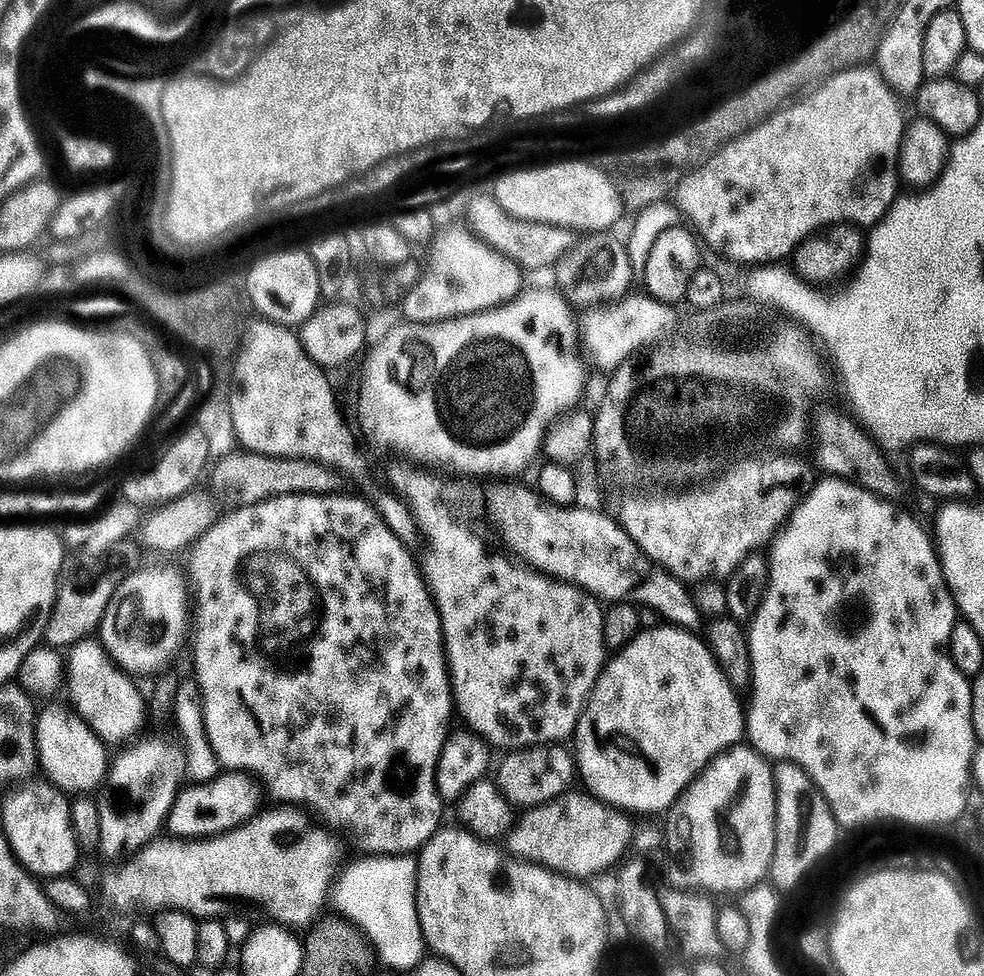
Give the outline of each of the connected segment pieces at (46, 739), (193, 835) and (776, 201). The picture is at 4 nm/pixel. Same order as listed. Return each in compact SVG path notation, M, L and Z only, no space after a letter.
M48 708L45 712L41 711L36 718L36 751L38 753L38 764L49 781L55 787L63 790L68 794L92 794L95 793L95 788L105 783L106 775L110 770L110 755L109 749L104 741L99 740L92 732L89 726L82 717L76 715L75 711L64 708Z
M221 775L209 781L207 784L196 784L188 786L177 796L174 806L170 810L166 821L166 832L169 837L185 842L195 842L198 840L206 840L214 836L225 836L227 832L233 832L235 828L240 828L243 824L247 824L249 820L257 813L258 808L254 804L256 798L252 794L242 794L241 775Z
M852 66L847 70L840 70L831 78L825 79L819 85L820 89L809 100L796 104L793 108L785 107L768 119L768 127L760 129L756 135L749 137L736 148L728 149L720 163L710 164L701 170L691 173L687 184L678 188L678 207L683 219L695 230L695 233L716 252L737 260L740 264L751 266L772 266L777 262L791 257L803 240L810 240L821 230L833 226L855 226L861 230L871 229L887 216L888 211L896 205L902 195L902 177L900 174L900 152L904 149L904 135L906 133L906 120L904 122L904 108L901 97L893 92L884 77L875 67Z

